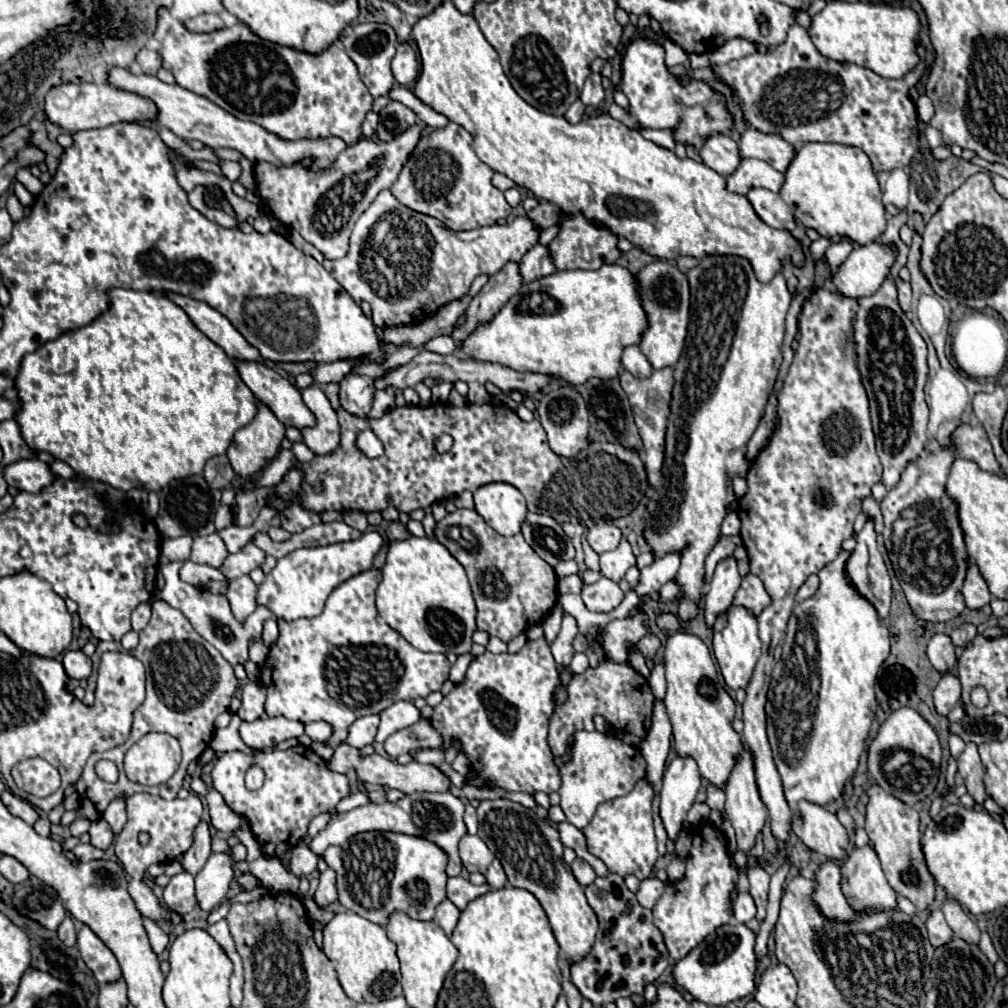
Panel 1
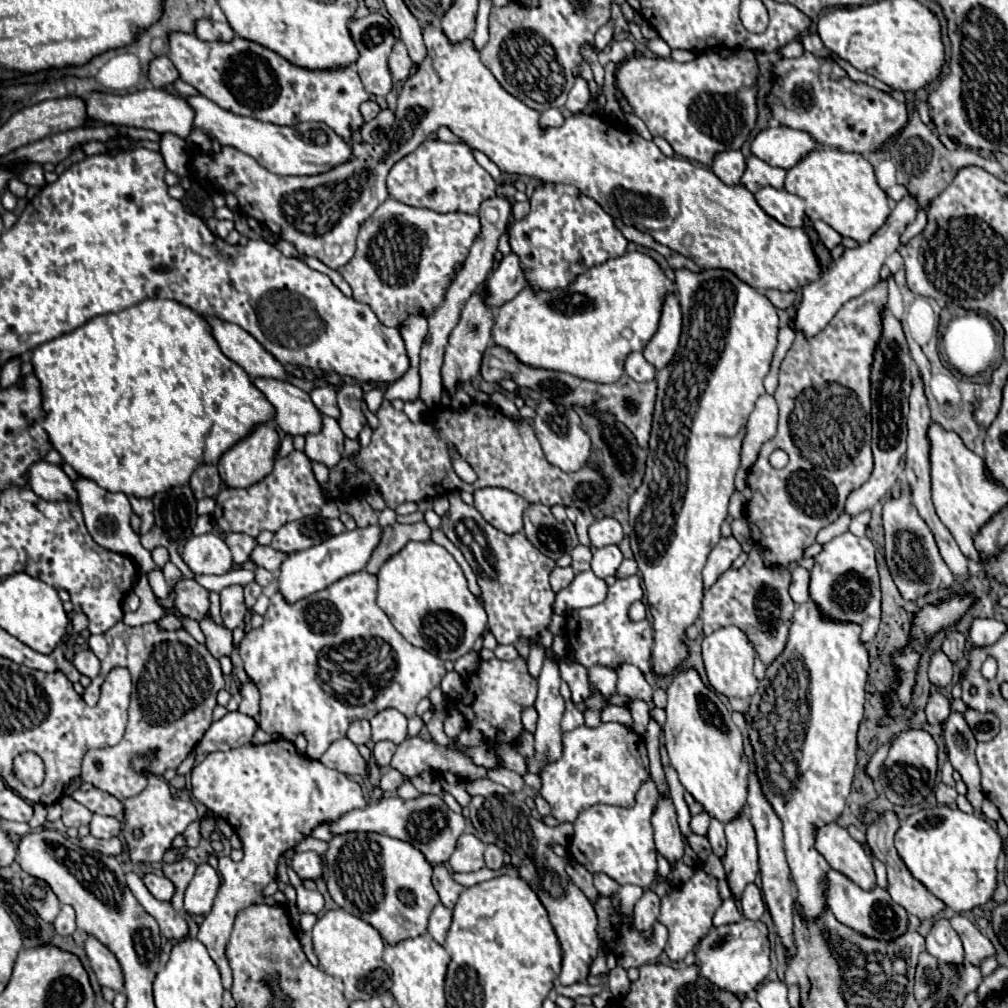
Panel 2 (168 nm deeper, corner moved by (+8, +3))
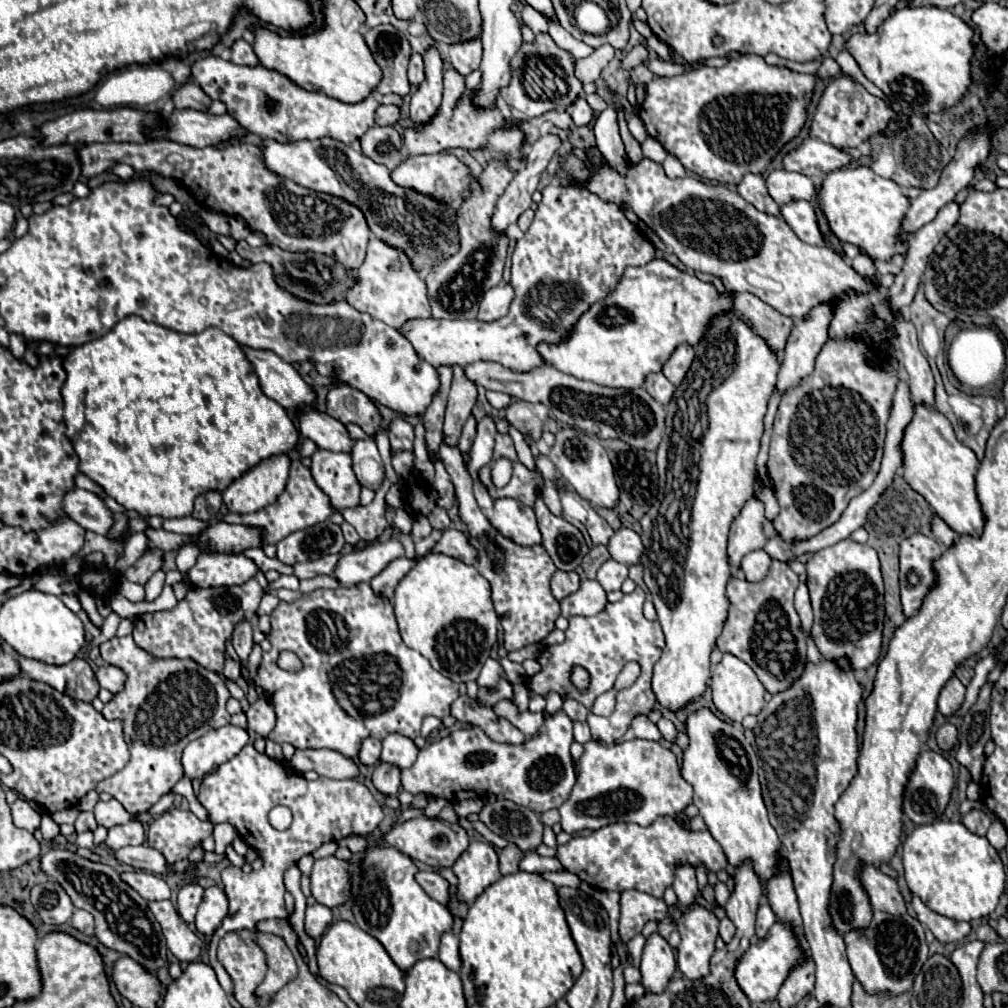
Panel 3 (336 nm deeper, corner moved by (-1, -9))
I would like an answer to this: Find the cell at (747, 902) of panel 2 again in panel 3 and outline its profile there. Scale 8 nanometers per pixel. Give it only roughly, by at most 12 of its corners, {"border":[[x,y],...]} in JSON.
{"border":[[767,902],[757,910],[757,938],[763,938],[777,920]]}

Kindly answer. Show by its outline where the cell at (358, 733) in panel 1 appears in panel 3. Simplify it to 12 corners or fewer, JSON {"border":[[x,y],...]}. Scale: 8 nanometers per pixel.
{"border":[[367,738],[359,750],[359,764],[375,766],[381,740]]}

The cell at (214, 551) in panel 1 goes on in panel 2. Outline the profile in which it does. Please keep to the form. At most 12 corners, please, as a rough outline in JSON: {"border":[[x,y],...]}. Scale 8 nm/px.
{"border":[[216,532],[192,536],[182,558],[194,574],[226,574],[232,554]]}

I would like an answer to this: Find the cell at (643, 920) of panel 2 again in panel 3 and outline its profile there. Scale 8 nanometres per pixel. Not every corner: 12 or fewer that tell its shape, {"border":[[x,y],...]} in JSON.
{"border":[[657,932],[641,958],[645,994],[661,994],[675,972],[673,948]]}

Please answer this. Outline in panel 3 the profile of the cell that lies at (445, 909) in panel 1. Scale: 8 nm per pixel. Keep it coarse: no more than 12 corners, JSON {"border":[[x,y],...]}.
{"border":[[443,934],[439,960],[459,972],[459,938]]}

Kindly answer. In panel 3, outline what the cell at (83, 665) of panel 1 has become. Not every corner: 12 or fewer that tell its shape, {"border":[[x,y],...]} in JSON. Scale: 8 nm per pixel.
{"border":[[117,666],[97,668],[101,688],[119,694],[127,676]]}

